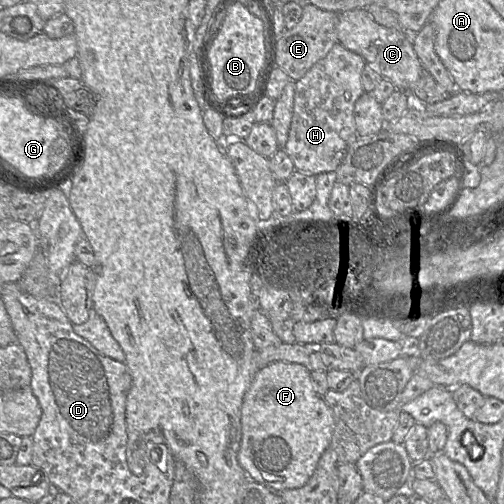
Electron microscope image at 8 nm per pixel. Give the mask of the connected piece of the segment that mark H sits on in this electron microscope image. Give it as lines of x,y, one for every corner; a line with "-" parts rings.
337,42
325,57
295,82
292,121
283,148
295,170
314,176
336,171
359,138
354,121
354,105
365,92
361,82
365,65
363,57

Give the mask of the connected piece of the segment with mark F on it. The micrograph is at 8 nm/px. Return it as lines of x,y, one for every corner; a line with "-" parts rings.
277,361
260,368
247,390
241,407
242,437
238,461
248,479
275,492
304,486
314,473
334,432
332,409
313,385
310,371
302,364

